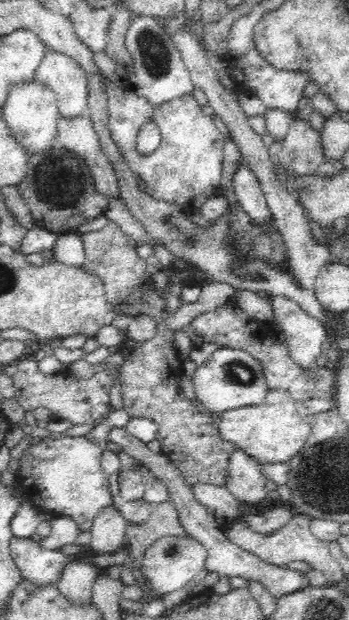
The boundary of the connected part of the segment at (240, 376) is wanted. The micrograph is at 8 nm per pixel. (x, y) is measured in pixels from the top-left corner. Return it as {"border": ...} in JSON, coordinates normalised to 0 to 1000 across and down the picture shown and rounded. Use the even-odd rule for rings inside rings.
{"border":[[[625,561],[590,587],[562,594],[556,629],[567,639],[567,655],[625,671],[636,671],[653,661],[751,652],[774,632],[751,587],[716,568],[688,561]]]}

